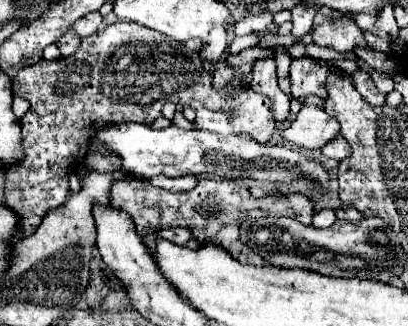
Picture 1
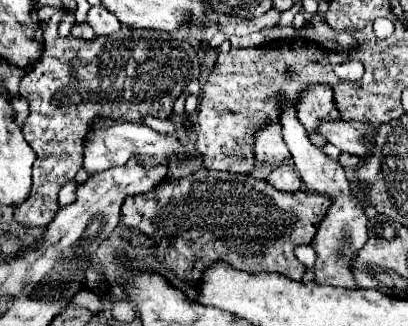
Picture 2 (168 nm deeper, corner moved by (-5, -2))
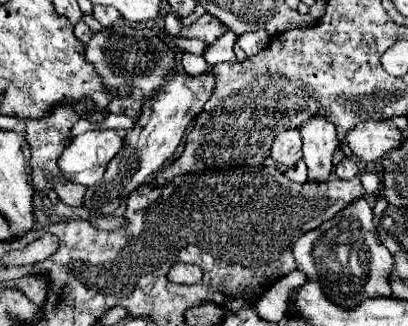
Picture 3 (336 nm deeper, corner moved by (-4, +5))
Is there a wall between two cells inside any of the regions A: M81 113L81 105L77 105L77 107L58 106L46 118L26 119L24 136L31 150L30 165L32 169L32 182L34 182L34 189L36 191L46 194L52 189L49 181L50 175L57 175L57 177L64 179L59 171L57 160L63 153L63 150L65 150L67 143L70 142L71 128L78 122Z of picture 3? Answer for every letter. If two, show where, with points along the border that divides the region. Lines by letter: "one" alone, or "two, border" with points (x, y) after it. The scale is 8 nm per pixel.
A: one

